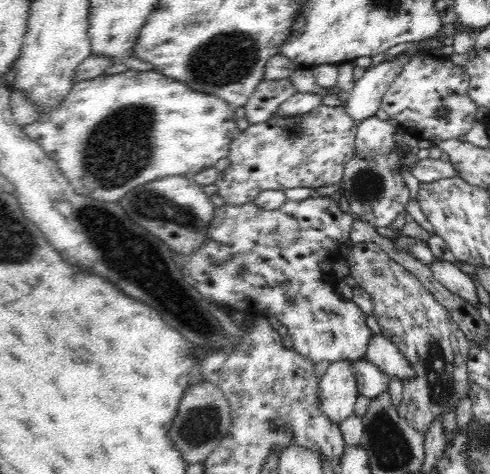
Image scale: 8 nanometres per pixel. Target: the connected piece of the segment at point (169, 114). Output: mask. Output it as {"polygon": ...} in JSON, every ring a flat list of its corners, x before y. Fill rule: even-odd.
{"polygon":[[130,69,127,72,122,72,122,74,106,74,75,82,72,88,61,98,57,107,44,113,36,122,24,125,22,130,28,138,31,138,36,144,41,146,41,149,47,154,48,158,51,158,58,165,60,172,67,178,70,186,73,186,74,192,78,196,85,196,96,202,118,202,118,200,122,200,128,192,132,192,132,190,136,190,136,188,148,184,148,182,162,180,162,178,168,178,168,176,192,177,198,174,198,172,206,170,206,168,214,168,220,158,228,157,231,142,241,131,238,125,236,125,238,119,239,118,236,117,235,108,232,107,230,103,214,94,196,91,188,86,186,82,168,78,160,72,138,72]]}

